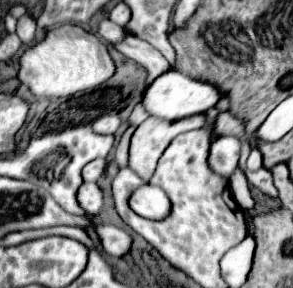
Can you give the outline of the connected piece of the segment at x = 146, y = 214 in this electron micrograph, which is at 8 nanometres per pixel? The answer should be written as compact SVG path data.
M144 184L130 196L130 208L148 220L162 220L170 214L170 200L166 192L158 186Z

